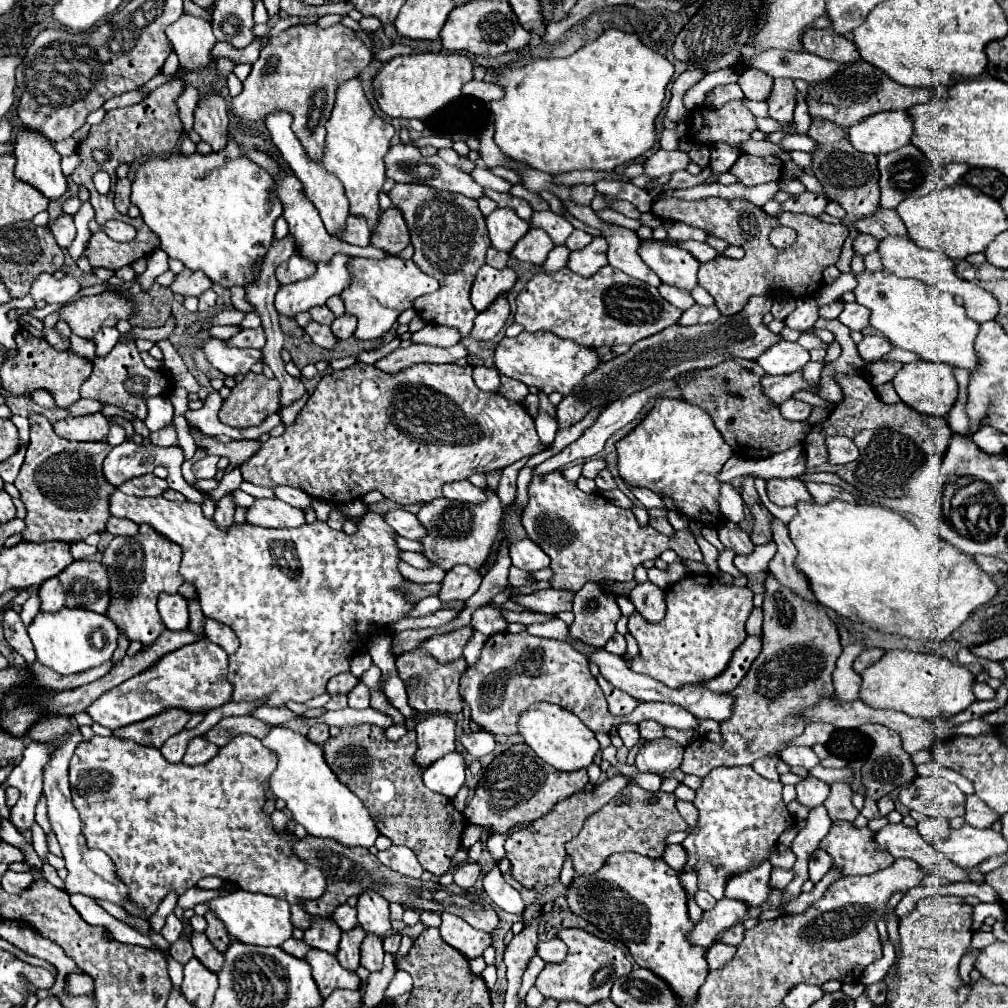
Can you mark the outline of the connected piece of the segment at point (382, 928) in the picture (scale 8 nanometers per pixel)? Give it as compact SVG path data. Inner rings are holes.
M368 891L358 897L358 923L366 933L382 935L390 929L390 911L386 899Z

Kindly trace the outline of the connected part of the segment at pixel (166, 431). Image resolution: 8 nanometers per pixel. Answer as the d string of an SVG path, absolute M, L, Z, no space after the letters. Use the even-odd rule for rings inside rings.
M174 423L166 425L166 427L160 429L160 431L150 433L150 435L148 435L148 441L154 443L154 445L160 445L160 447L178 445L178 437L176 437L176 427L174 427Z

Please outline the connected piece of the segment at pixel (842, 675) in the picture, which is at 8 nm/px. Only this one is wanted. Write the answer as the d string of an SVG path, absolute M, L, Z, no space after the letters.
M848 645L838 657L832 677L834 677L834 687L840 701L854 701L860 697L860 675L852 673L854 671L852 659L856 659L862 649L864 649L862 645Z

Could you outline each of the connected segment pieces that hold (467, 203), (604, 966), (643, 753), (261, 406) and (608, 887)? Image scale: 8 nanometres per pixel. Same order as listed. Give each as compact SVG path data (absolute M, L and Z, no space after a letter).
M396 183L390 191L390 199L402 211L408 223L414 245L414 263L440 283L438 291L418 297L414 301L414 309L428 323L456 327L464 337L470 335L476 317L476 309L470 303L470 287L478 269L486 263L486 251L490 247L486 221L476 199L448 191L436 191L420 183Z
M576 927L558 929L554 937L568 937L566 939L568 955L560 963L546 963L544 969L540 971L540 975L536 979L536 989L544 997L552 997L556 1001L574 999L574 1001L588 1007L596 1001L608 999L614 981L632 971L632 965L620 947L616 947L614 943L604 941L584 929L576 929Z
M668 737L646 741L640 747L640 753L636 757L636 767L638 771L644 771L644 773L648 771L648 773L662 775L680 767L682 753L684 753L684 747Z
M250 371L232 387L232 393L228 399L224 399L218 417L230 427L250 427L260 425L268 415L278 413L278 409L280 383Z
M614 853L596 873L574 877L566 897L576 915L624 943L638 967L650 969L664 979L676 991L680 1007L688 1007L696 999L708 975L706 949L688 943L688 931L694 927L686 909L688 895L678 873L664 859L650 859L638 853Z

